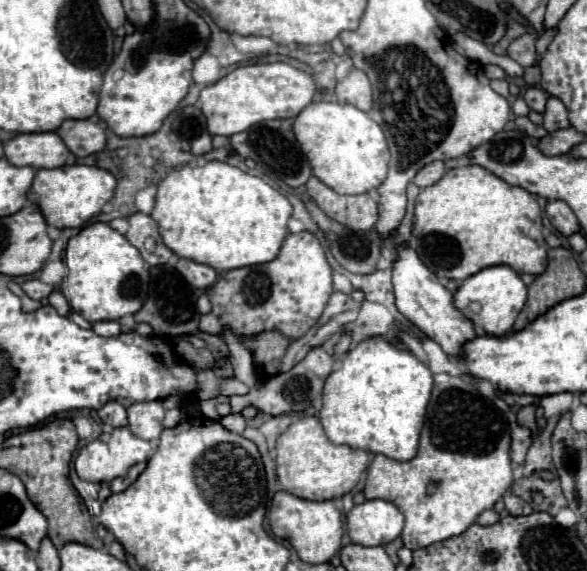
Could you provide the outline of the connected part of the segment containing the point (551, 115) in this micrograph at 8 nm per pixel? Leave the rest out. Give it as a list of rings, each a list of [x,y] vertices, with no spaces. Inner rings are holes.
[[[550,96],[548,102],[546,102],[546,112],[544,112],[544,124],[542,124],[548,132],[554,132],[554,130],[562,130],[562,128],[570,128],[570,122],[568,122],[568,110],[564,108],[564,104]]]

